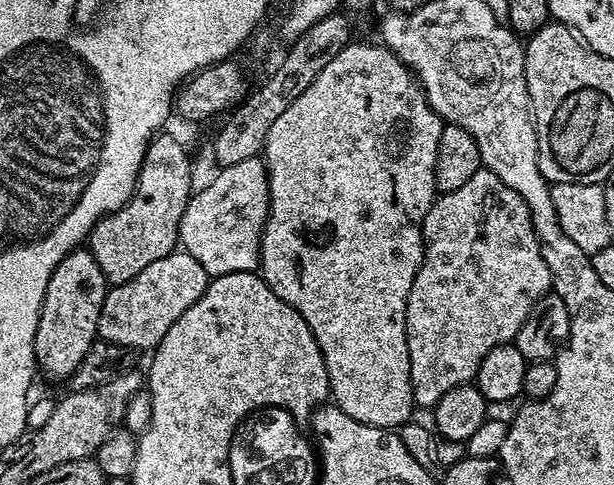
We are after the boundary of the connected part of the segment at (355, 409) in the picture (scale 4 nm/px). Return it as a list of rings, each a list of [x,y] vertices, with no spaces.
[[[352,41],[277,116],[273,128],[269,128],[269,136],[265,136],[265,144],[261,151],[264,166],[267,167],[267,183],[269,184],[269,212],[267,222],[263,226],[263,235],[259,241],[259,270],[265,284],[277,292],[289,308],[293,308],[309,324],[309,332],[317,340],[317,348],[321,348],[321,356],[325,360],[325,368],[331,385],[330,397],[334,405],[345,412],[345,416],[353,416],[361,424],[375,426],[379,430],[394,431],[412,421],[416,413],[413,384],[411,383],[411,365],[409,364],[409,344],[407,343],[407,301],[413,288],[415,274],[423,263],[423,221],[429,208],[435,202],[435,165],[437,164],[437,144],[441,144],[441,132],[445,123],[429,104],[423,86],[412,74],[400,58],[382,44],[374,46],[371,42]]]

